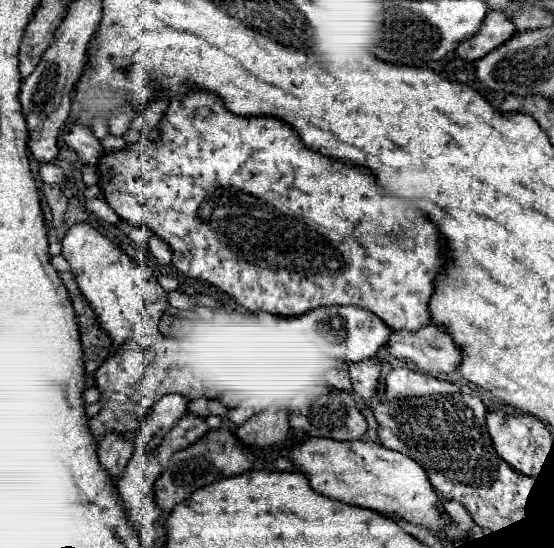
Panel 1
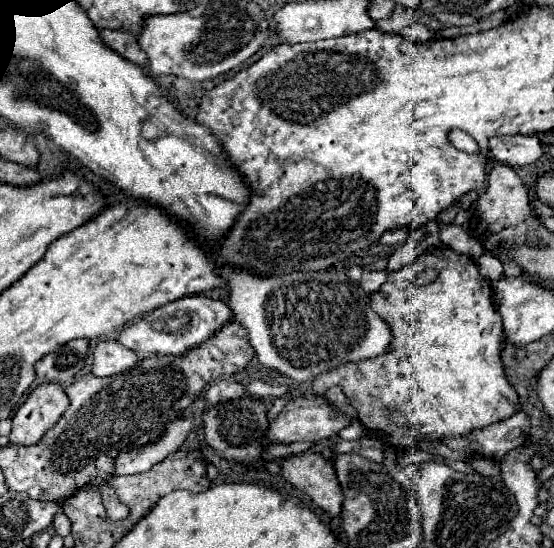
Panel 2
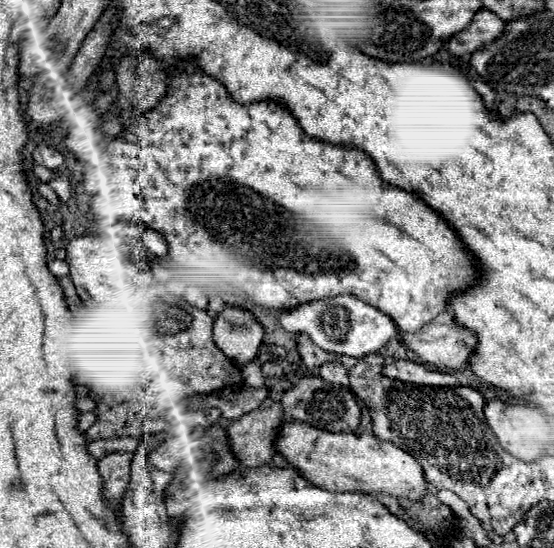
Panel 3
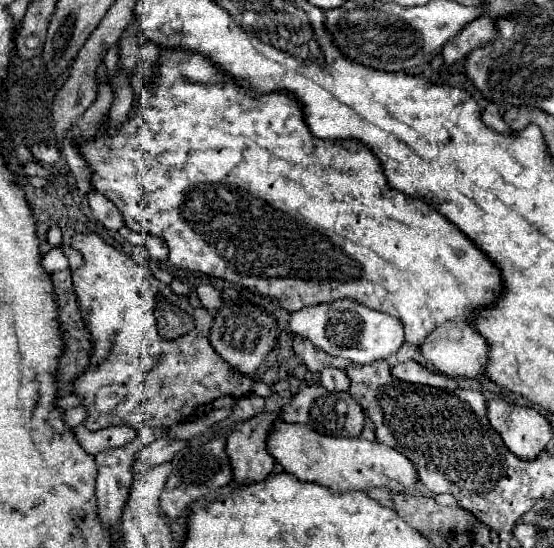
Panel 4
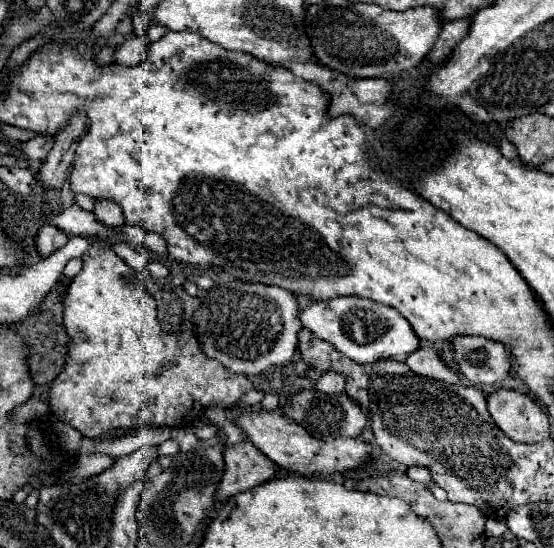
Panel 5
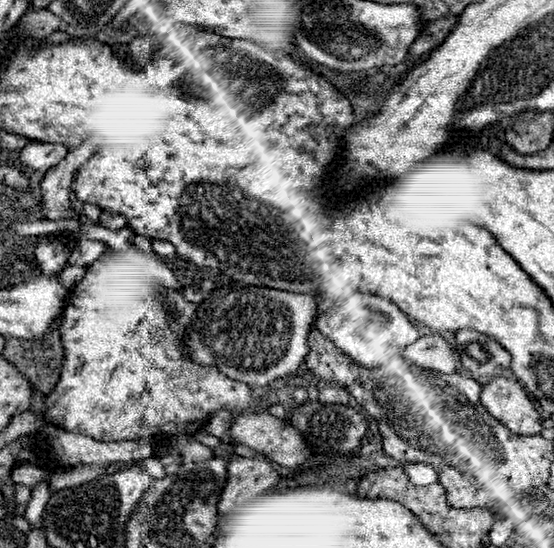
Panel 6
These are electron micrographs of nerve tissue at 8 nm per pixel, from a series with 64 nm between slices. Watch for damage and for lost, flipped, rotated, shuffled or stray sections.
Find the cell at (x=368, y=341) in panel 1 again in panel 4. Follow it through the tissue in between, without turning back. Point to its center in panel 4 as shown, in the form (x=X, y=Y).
(x=345, y=329)

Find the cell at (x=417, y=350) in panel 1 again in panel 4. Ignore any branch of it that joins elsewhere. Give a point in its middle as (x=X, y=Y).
(x=455, y=349)

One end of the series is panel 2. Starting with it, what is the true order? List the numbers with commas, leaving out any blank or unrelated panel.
2, 6, 5, 4, 3, 1

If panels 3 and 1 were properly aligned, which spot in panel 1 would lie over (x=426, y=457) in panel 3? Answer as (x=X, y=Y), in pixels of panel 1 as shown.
(x=428, y=463)

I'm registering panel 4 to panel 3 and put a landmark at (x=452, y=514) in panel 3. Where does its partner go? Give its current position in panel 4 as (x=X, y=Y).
(x=454, y=520)

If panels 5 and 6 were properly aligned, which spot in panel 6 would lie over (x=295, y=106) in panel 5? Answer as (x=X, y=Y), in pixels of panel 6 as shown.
(x=289, y=99)

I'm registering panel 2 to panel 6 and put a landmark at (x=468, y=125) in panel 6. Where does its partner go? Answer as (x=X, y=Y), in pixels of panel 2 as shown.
(x=79, y=133)

